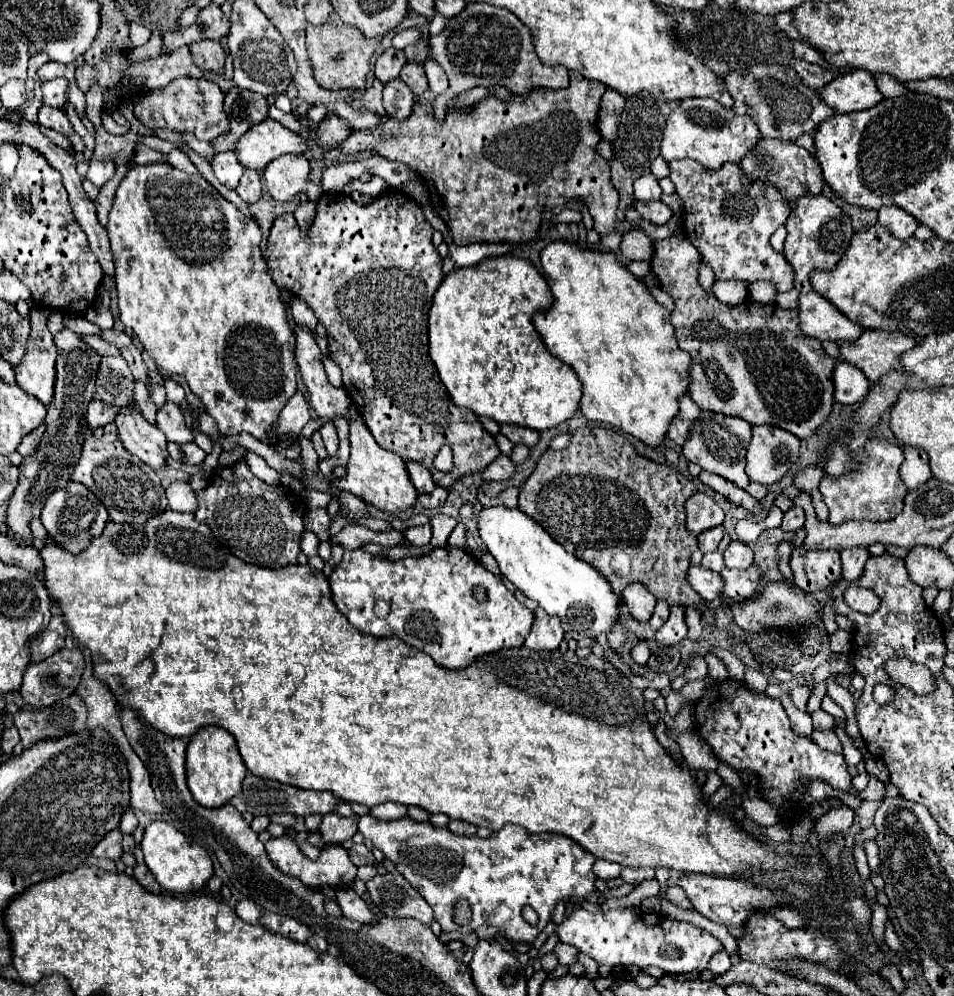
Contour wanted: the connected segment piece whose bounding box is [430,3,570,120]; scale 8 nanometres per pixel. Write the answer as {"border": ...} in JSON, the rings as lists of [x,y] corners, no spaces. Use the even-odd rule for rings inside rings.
{"border":[[[468,3],[458,17],[452,17],[448,21],[446,29],[440,35],[430,37],[430,45],[434,51],[434,59],[446,71],[450,81],[448,91],[432,101],[437,120],[445,116],[446,103],[452,97],[478,85],[504,85],[514,95],[526,97],[534,89],[560,89],[568,87],[570,83],[566,67],[548,67],[538,59],[530,29],[516,15],[512,15],[508,9],[488,3]]]}

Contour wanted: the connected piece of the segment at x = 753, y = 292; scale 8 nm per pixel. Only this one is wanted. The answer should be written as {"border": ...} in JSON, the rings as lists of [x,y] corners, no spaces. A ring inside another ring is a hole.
{"border":[[[756,281],[754,285],[748,285],[748,297],[756,303],[774,303],[776,293],[776,287],[768,281]]]}

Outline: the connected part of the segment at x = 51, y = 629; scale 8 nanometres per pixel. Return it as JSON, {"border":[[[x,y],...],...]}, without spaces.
{"border":[[[64,621],[60,625],[50,623],[46,631],[42,631],[30,645],[32,651],[32,663],[44,661],[46,657],[54,655],[56,651],[60,651],[64,647],[64,637],[66,637],[66,627]]]}

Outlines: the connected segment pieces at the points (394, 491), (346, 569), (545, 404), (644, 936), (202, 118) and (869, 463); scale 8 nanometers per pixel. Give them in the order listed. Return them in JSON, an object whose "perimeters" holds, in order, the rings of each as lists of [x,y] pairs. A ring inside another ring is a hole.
{"perimeters":[[[[356,419],[350,423],[350,461],[346,465],[346,471],[348,471],[348,475],[336,483],[338,489],[350,491],[356,497],[362,497],[364,501],[372,503],[374,507],[378,507],[386,513],[406,511],[414,505],[414,501],[418,497],[418,491],[414,489],[414,485],[410,481],[406,463],[398,455],[382,449],[376,443],[362,419]]],[[[450,545],[432,549],[424,557],[404,557],[400,561],[370,555],[362,547],[344,551],[328,583],[338,611],[356,629],[374,637],[396,635],[410,647],[428,653],[446,669],[468,667],[476,657],[490,651],[524,645],[534,623],[534,613],[498,577],[486,571],[464,549]],[[474,585],[486,587],[486,603],[474,599]]],[[[488,257],[472,267],[456,267],[444,277],[434,295],[428,313],[428,353],[436,363],[442,383],[458,407],[472,409],[478,417],[490,417],[496,423],[520,425],[536,431],[554,429],[570,419],[580,403],[580,379],[574,369],[554,357],[534,329],[534,315],[550,309],[552,291],[544,275],[520,257]]],[[[572,909],[572,913],[556,927],[560,943],[576,947],[580,953],[592,957],[598,965],[610,969],[646,969],[650,965],[660,967],[664,973],[686,975],[694,969],[704,971],[714,953],[722,951],[722,943],[692,923],[680,923],[660,913],[646,913],[634,909],[610,909],[590,913],[586,909]]],[[[184,77],[184,79],[172,81],[162,91],[150,91],[148,95],[142,95],[140,99],[136,99],[134,113],[150,129],[154,127],[156,129],[166,127],[166,129],[178,129],[178,131],[186,129],[202,141],[212,141],[230,129],[226,113],[222,109],[222,101],[224,101],[224,93],[216,83],[206,79]]],[[[870,439],[868,447],[854,457],[858,463],[852,471],[830,477],[824,475],[818,489],[822,493],[822,499],[830,511],[830,523],[840,525],[852,519],[858,521],[890,521],[894,515],[902,511],[902,501],[906,491],[906,485],[900,479],[900,465],[904,461],[904,453],[898,445],[886,441],[886,439]]]]}

